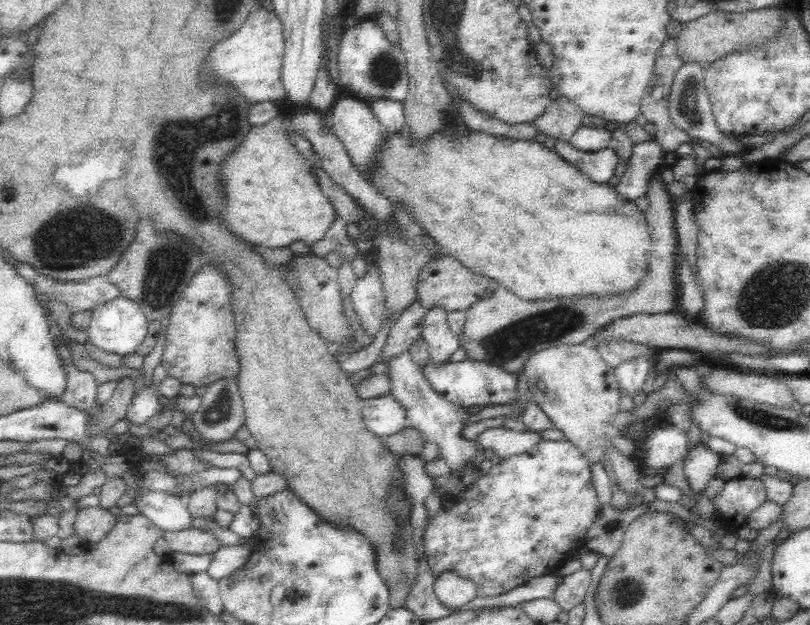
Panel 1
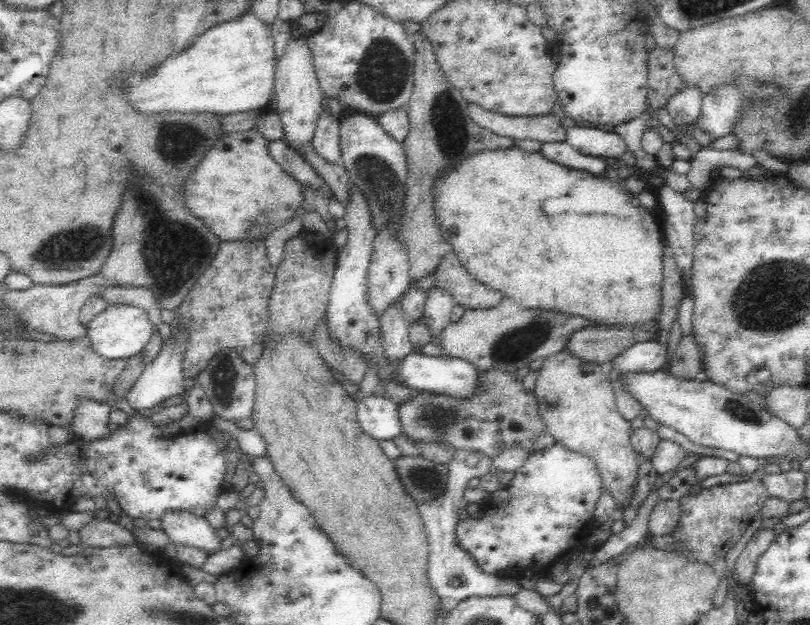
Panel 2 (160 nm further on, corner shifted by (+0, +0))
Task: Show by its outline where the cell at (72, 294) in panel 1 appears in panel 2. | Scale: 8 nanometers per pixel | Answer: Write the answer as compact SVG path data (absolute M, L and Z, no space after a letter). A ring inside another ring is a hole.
M130 286L130 287L112 287L111 289L104 289L100 294L108 302L117 304L130 304L132 306L140 307L148 313L149 319L155 328L158 328L163 340L170 336L173 330L170 324L163 323L160 320L162 308L149 288Z

